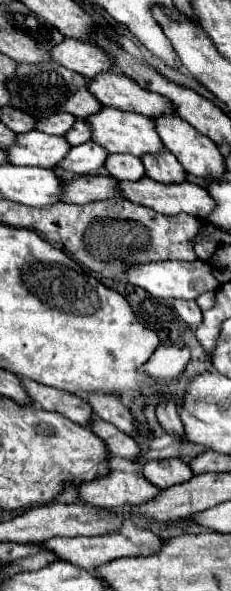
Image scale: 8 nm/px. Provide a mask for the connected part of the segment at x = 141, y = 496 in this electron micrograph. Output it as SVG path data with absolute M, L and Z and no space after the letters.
M114 469L104 477L78 485L78 497L82 503L112 511L120 511L122 507L138 507L158 493L160 489L148 483L142 473L124 473Z

